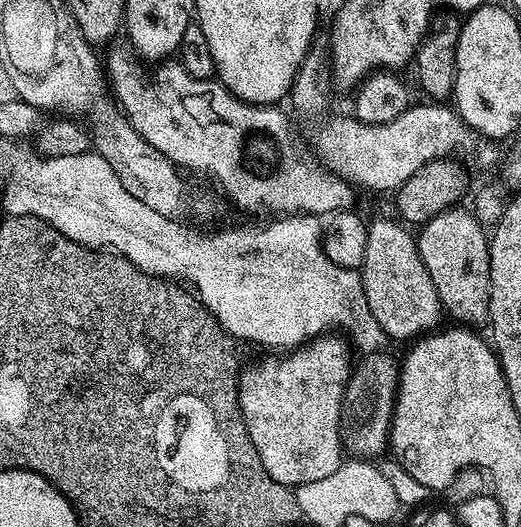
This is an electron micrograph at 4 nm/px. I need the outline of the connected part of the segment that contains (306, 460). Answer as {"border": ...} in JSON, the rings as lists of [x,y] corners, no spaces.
{"border":[[[322,335],[305,342],[288,355],[265,357],[258,365],[244,370],[239,378],[239,403],[241,414],[251,435],[251,443],[267,467],[267,475],[275,483],[290,487],[315,483],[327,479],[343,464],[343,446],[341,443],[341,410],[345,404],[345,386],[351,376],[349,365],[351,345],[344,336]]]}

